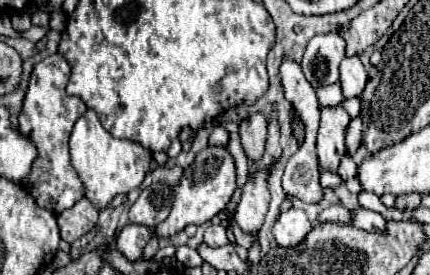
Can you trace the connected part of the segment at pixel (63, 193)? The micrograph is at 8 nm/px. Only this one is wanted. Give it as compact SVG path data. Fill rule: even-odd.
M61 53L49 55L41 63L37 63L29 81L23 109L19 113L19 131L27 135L39 151L33 169L23 185L35 197L37 205L51 209L55 215L63 213L83 197L83 183L69 161L69 135L75 121L87 111L87 105L79 97L65 93L69 75L71 67Z

